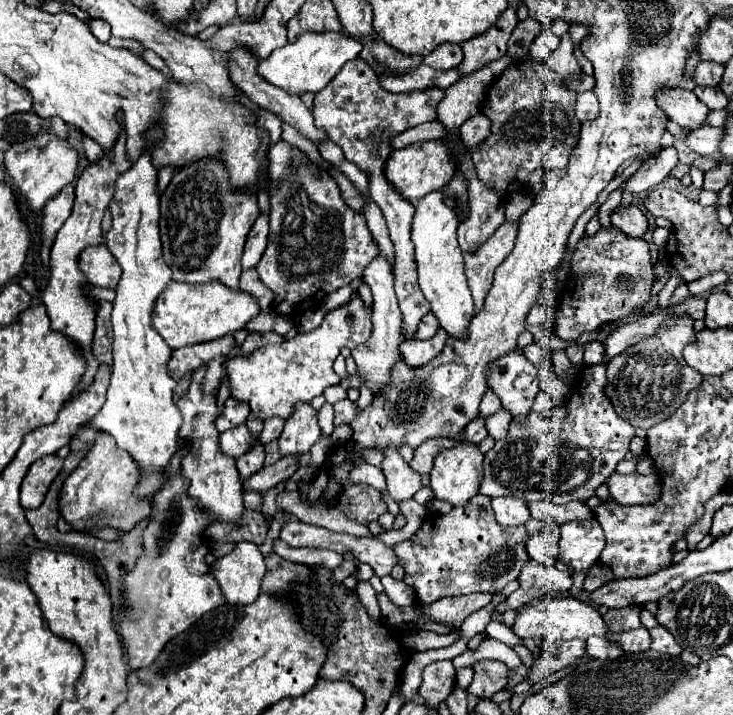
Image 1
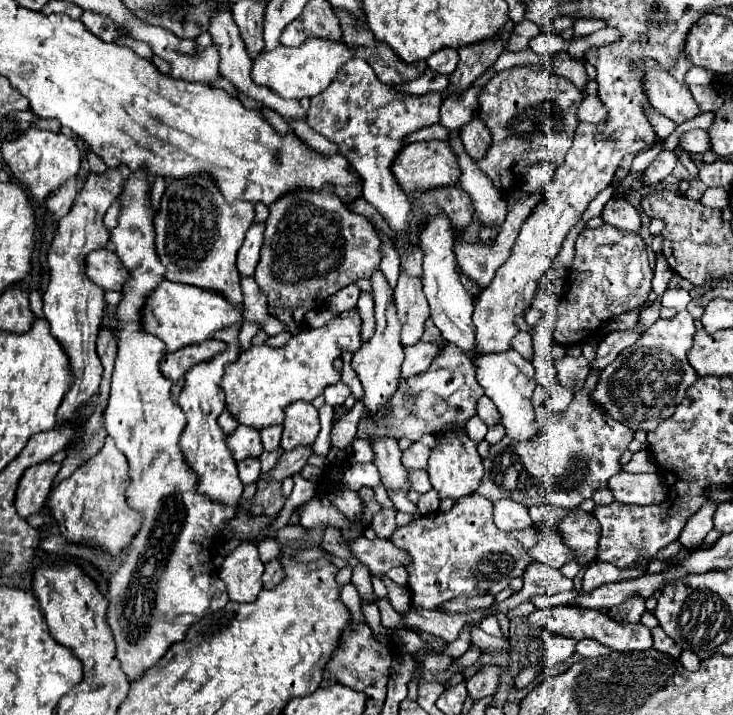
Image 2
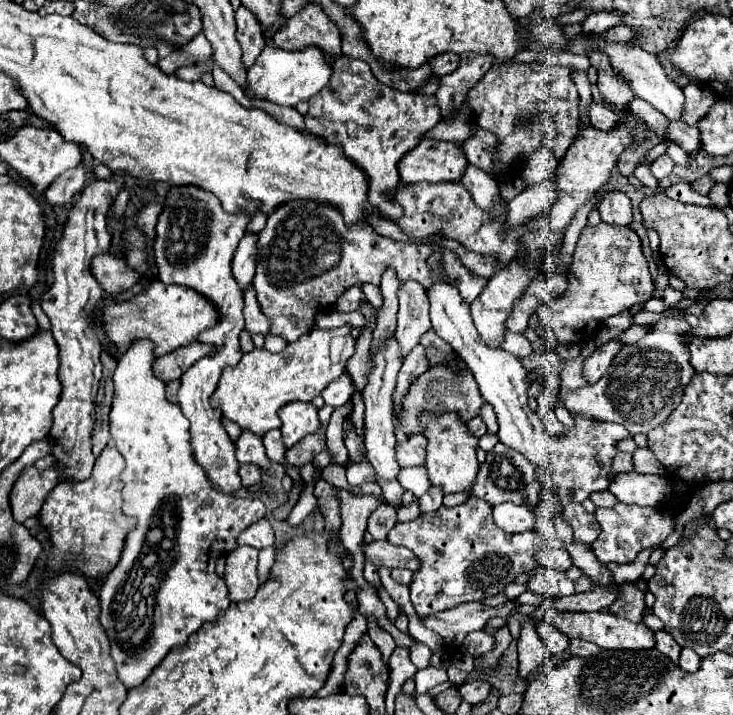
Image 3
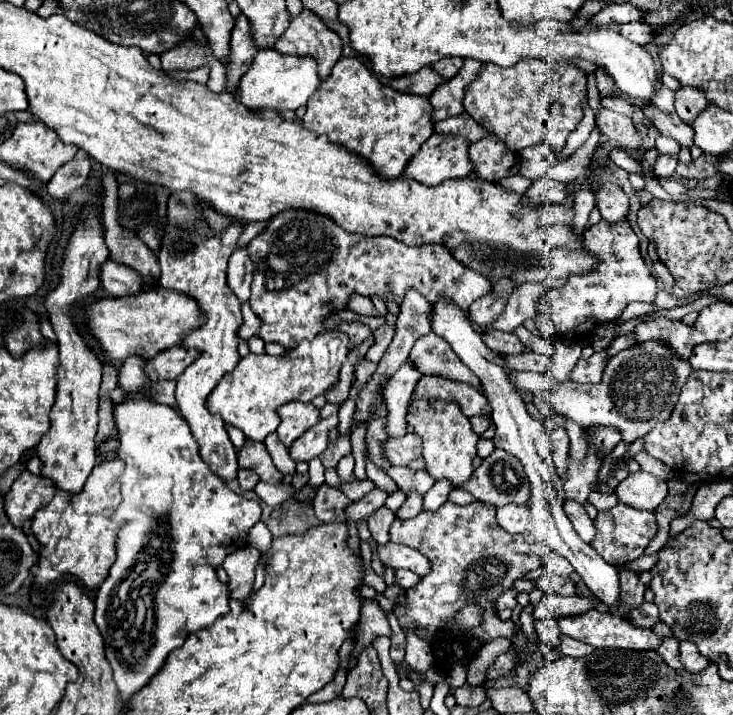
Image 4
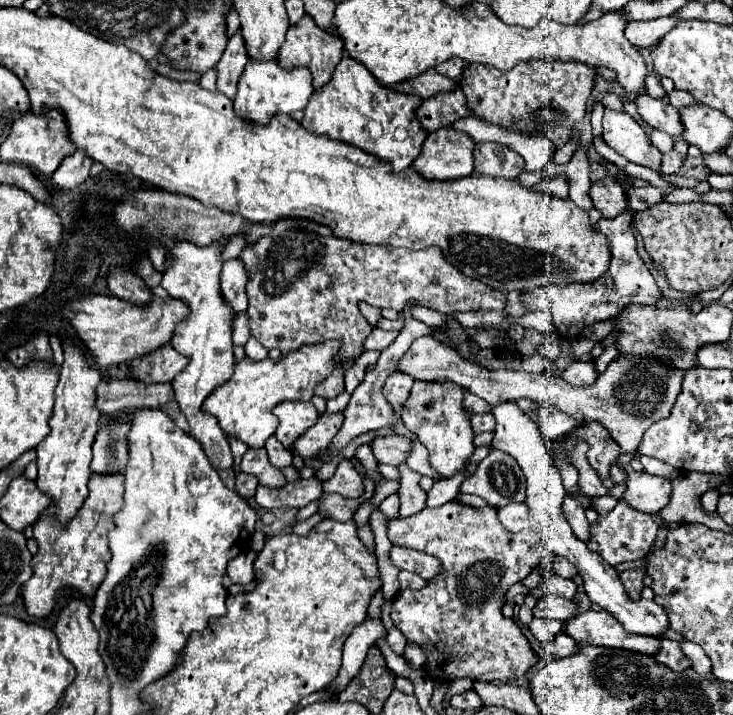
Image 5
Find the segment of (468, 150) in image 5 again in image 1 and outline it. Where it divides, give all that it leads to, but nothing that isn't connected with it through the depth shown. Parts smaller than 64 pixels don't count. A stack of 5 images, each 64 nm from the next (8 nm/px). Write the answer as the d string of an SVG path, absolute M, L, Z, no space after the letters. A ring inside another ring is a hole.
M428 140L428 142L406 146L404 150L394 150L386 160L384 174L390 186L402 198L406 198L408 202L416 202L424 194L432 190L440 190L452 180L452 162L448 162L448 150L444 150L444 146L440 146L438 140Z

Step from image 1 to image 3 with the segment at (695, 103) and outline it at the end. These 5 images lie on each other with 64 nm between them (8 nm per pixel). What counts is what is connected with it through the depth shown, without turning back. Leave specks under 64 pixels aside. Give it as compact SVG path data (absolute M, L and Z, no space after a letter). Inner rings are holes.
M614 42L614 44L592 44L592 50L604 50L610 56L612 66L624 76L624 80L630 82L632 90L638 94L638 98L650 102L656 110L660 110L664 116L668 116L670 120L682 120L682 112L684 112L684 102L686 96L682 92L682 86L678 86L672 78L666 76L660 60L654 54L648 54L644 50L640 50L638 46L632 46L628 42Z

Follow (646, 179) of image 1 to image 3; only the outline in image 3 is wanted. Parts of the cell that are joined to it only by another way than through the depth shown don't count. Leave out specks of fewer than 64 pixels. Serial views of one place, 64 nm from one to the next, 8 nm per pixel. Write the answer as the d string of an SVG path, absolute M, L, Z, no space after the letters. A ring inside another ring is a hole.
M662 154L660 158L656 158L652 162L652 166L650 166L650 170L652 170L652 174L654 174L656 180L662 180L662 178L670 176L672 168L674 168L674 160L668 154Z

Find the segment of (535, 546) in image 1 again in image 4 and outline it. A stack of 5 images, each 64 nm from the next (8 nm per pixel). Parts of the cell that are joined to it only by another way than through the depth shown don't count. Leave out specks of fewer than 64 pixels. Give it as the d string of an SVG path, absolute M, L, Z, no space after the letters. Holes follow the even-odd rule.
M550 552L550 554L542 556L542 566L548 568L550 572L558 574L558 576L570 576L570 572L572 572L572 564L556 552Z

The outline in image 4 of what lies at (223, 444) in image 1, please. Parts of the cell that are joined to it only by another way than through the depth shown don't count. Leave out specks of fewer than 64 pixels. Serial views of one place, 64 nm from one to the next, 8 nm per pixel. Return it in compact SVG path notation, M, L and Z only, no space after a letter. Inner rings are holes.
M246 440L244 446L238 450L238 464L240 468L252 468L264 482L280 482L282 474L272 464L272 458L262 442Z

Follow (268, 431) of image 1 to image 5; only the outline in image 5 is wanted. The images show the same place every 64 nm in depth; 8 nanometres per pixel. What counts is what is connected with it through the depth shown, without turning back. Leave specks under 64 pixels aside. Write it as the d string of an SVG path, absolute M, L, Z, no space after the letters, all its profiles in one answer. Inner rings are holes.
M270 436L266 440L266 450L268 450L268 456L270 456L270 462L276 466L276 468L286 468L286 466L292 466L292 454L288 448L284 448L274 436Z

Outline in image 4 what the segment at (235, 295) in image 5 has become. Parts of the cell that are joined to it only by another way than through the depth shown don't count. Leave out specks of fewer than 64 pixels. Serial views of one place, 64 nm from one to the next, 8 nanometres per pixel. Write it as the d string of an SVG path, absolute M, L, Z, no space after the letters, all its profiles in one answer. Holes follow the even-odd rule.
M238 248L228 262L228 284L232 286L240 302L246 302L250 298L252 272L254 272L254 264L248 256L248 248Z

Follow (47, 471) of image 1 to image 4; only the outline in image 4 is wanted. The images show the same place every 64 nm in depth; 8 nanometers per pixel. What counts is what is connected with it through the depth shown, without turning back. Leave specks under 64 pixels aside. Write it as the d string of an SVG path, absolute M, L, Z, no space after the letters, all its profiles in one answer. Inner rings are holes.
M22 470L22 474L14 480L10 492L4 496L4 506L10 522L20 528L26 520L32 520L34 512L46 506L54 494L54 480L40 474L36 476L30 470Z

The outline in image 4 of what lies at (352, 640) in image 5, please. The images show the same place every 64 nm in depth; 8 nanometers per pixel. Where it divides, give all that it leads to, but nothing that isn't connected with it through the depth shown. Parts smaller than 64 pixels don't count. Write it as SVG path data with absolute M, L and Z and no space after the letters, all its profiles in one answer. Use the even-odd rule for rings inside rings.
M362 598L362 610L360 610L360 630L356 634L356 646L352 650L352 658L348 664L348 670L352 668L354 656L368 646L376 636L390 636L392 630L388 626L388 618L380 604L374 598Z

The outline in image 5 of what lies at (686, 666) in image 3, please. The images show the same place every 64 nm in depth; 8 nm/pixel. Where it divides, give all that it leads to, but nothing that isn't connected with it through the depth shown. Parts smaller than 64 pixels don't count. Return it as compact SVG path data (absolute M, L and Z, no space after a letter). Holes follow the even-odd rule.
M682 640L680 646L682 646L684 656L690 658L690 664L692 664L692 670L694 670L694 672L698 672L698 674L708 674L708 672L712 670L708 656L704 654L704 650L702 650L698 644L688 642L688 640Z

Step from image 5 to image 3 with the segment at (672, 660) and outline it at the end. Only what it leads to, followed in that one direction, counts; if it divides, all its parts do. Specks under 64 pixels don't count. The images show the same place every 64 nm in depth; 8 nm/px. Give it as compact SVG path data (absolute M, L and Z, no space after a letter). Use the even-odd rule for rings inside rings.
M660 630L660 632L656 632L656 650L660 650L664 656L672 658L674 662L678 662L678 656L680 656L682 648L674 642L674 638L670 634Z

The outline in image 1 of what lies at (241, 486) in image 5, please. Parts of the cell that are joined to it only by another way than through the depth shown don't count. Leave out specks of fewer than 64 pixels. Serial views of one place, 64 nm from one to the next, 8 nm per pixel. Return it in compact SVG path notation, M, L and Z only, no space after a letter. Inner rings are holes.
M256 440L256 444L240 458L236 458L236 466L238 466L238 472L240 472L240 478L248 478L250 474L254 474L256 470L260 470L264 466L264 458L266 458L266 452L264 452L264 444L260 440Z

